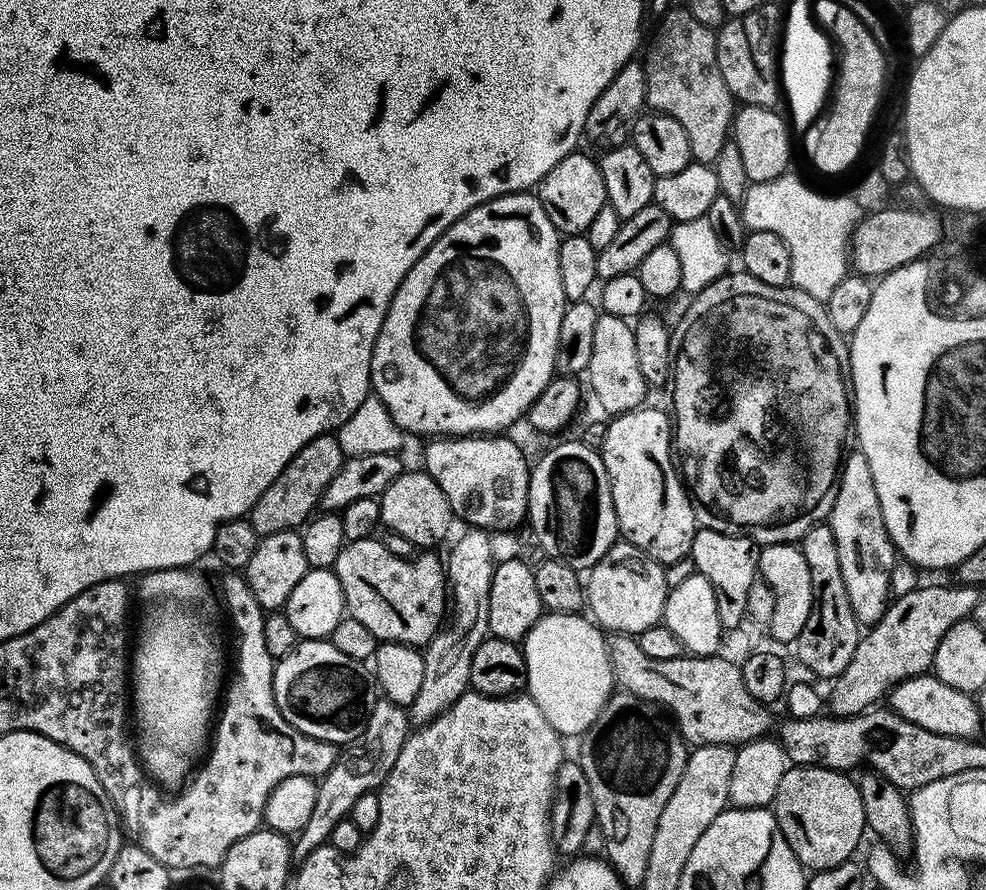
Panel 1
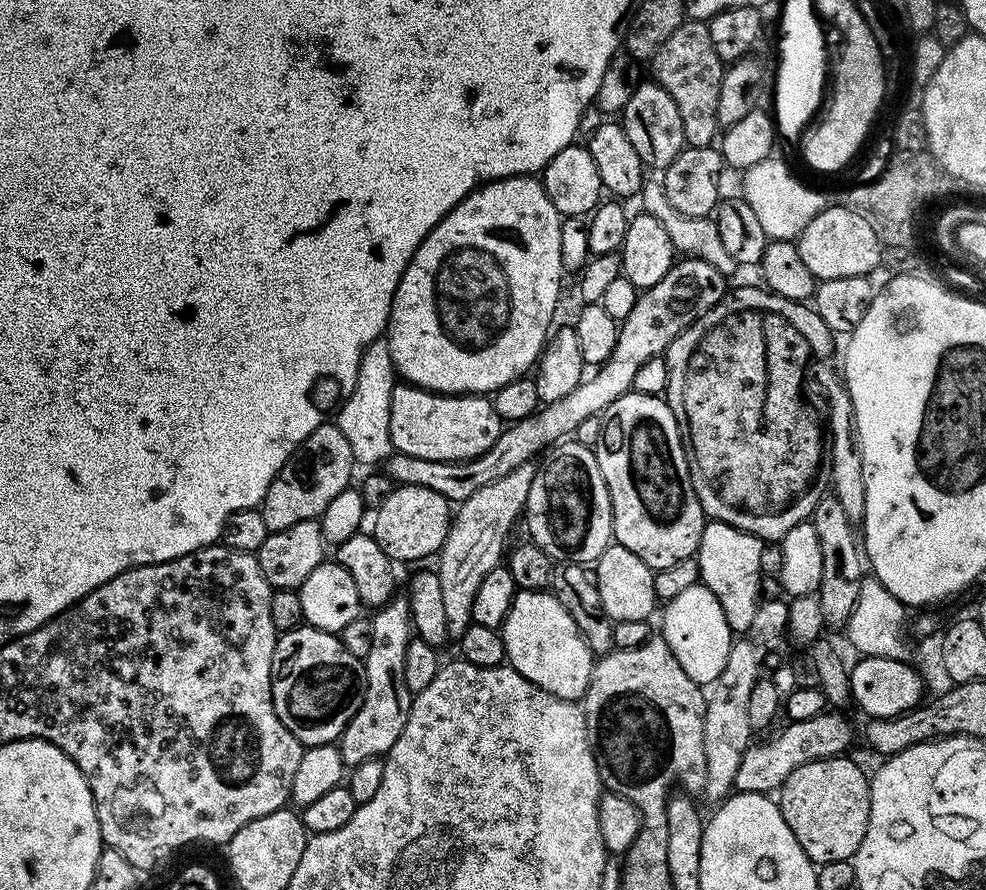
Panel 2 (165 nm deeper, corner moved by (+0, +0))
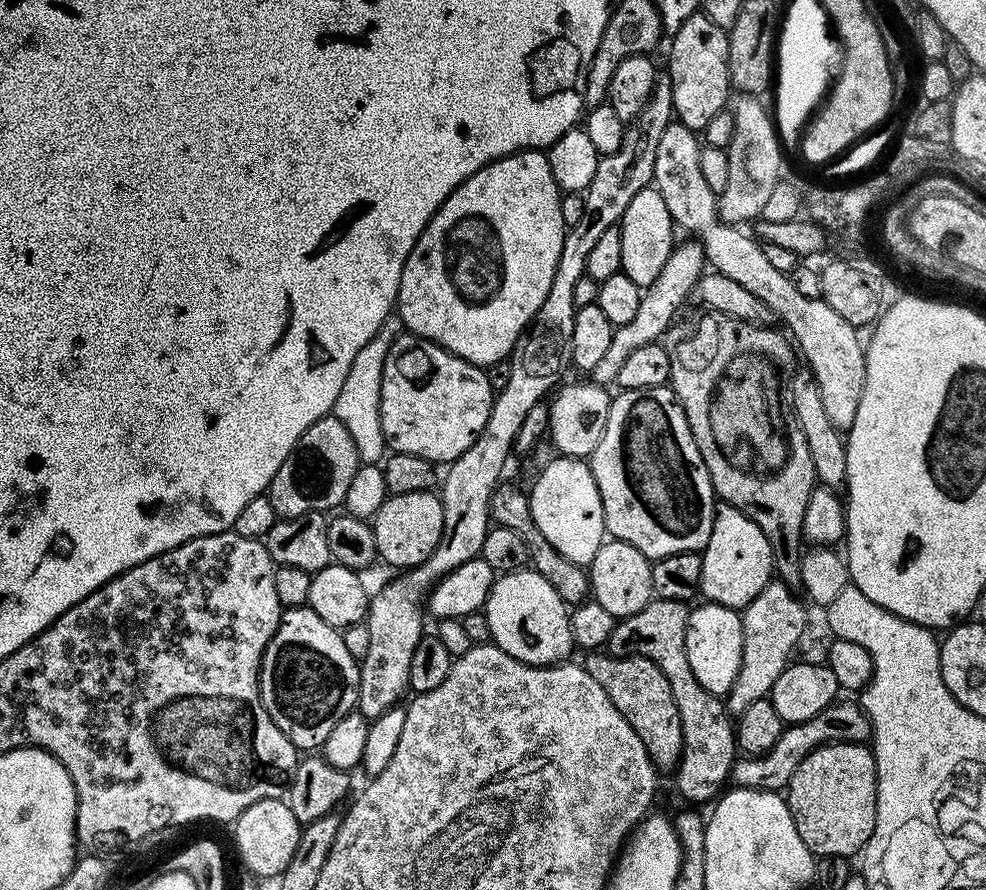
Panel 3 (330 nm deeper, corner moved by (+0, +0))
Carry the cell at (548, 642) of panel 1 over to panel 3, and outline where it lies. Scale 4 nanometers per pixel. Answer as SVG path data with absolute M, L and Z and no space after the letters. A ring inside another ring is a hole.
M531 570L497 575L483 606L484 617L490 622L491 643L496 644L506 654L518 658L523 664L547 666L569 659L574 652L572 631L568 621L570 612L564 599L542 578L542 574Z

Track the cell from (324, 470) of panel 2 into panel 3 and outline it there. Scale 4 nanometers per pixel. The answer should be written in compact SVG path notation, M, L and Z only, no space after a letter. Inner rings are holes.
M326 415L305 430L292 453L282 462L278 474L274 474L266 493L270 506L274 506L274 514L281 520L311 512L331 513L343 505L346 489L360 466L358 446L354 446L350 430L346 430L336 416Z

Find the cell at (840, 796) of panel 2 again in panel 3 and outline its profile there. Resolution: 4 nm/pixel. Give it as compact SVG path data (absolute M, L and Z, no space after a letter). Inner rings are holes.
M823 744L802 758L802 766L794 770L786 789L788 809L794 818L798 838L806 842L813 856L847 856L863 853L876 821L876 759L871 747L863 744Z

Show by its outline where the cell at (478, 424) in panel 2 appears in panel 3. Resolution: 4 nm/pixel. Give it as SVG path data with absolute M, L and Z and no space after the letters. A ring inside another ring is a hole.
M401 334L390 346L390 354L386 354L386 366L382 370L380 413L385 445L392 452L418 454L433 462L456 460L470 450L470 446L474 446L474 438L482 434L482 426L486 426L486 418L490 418L493 399L494 389L481 365L466 362L440 344L421 336Z

